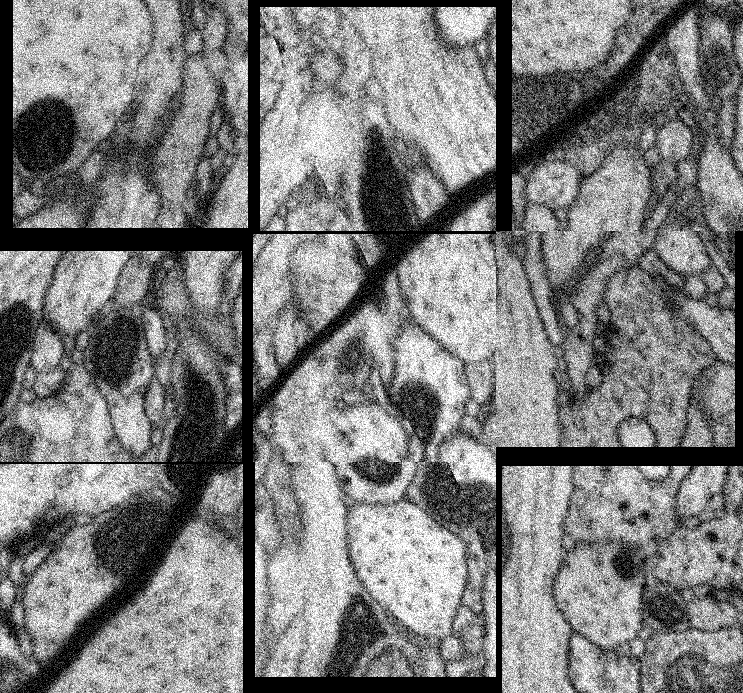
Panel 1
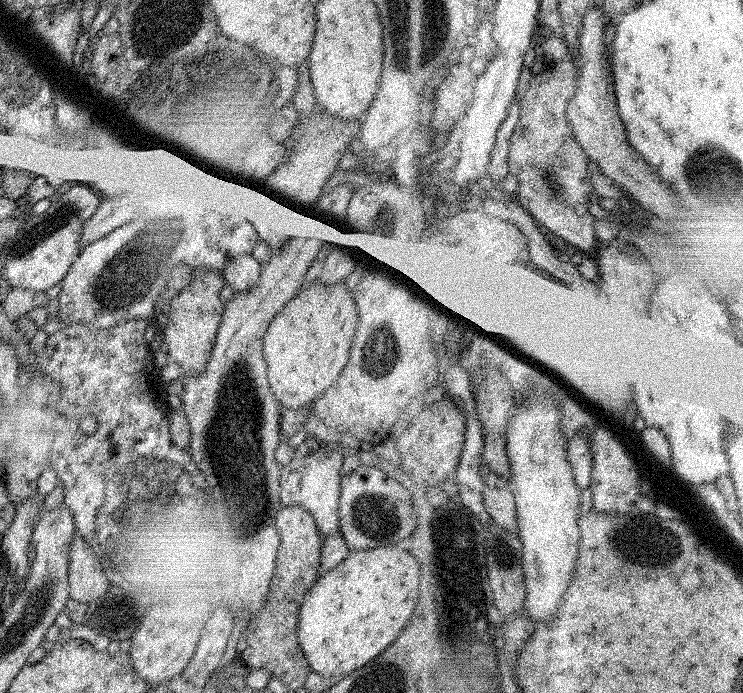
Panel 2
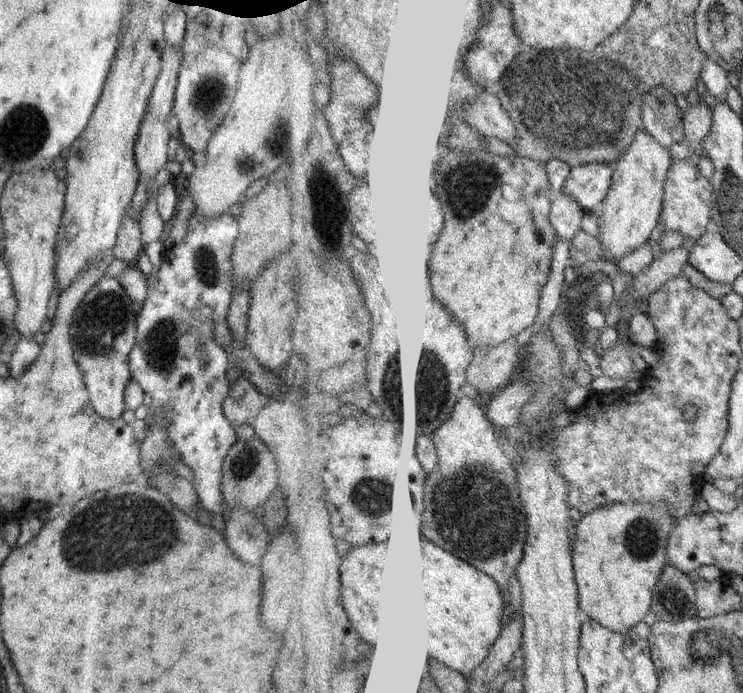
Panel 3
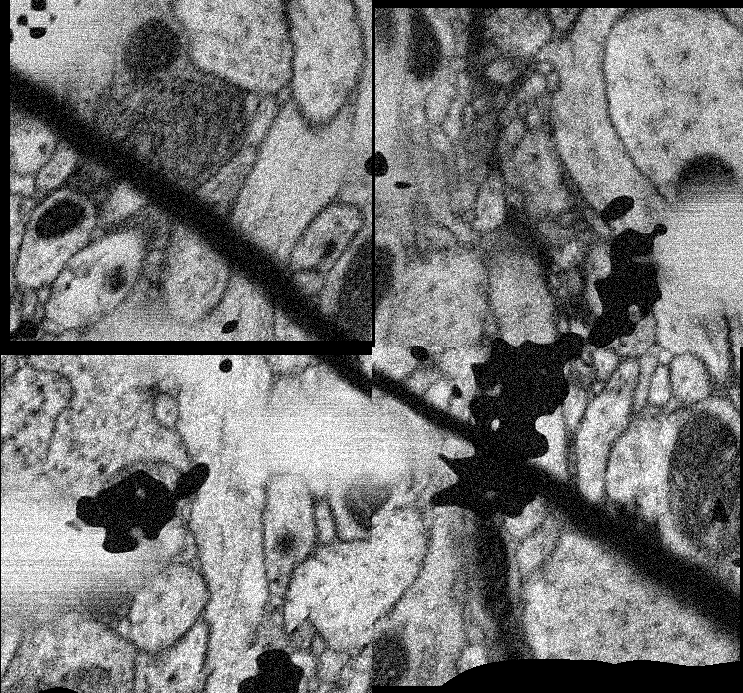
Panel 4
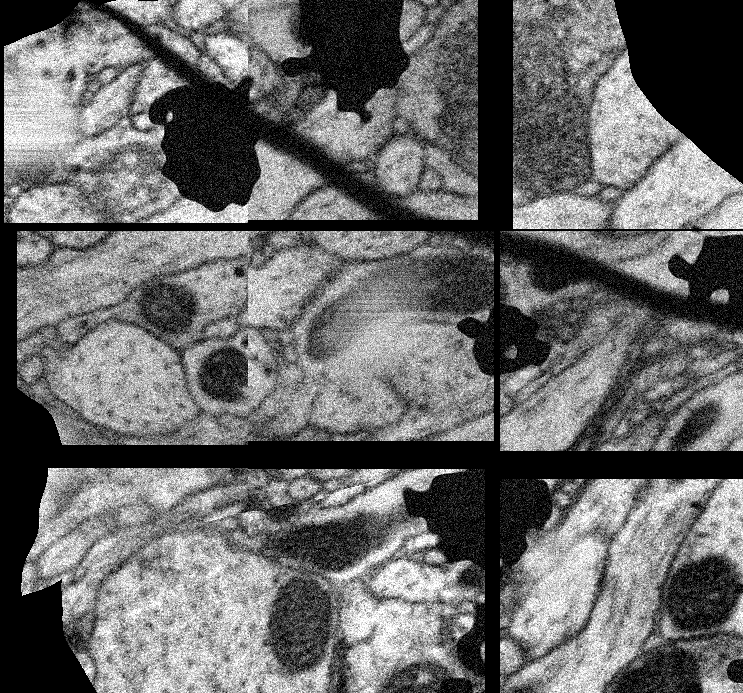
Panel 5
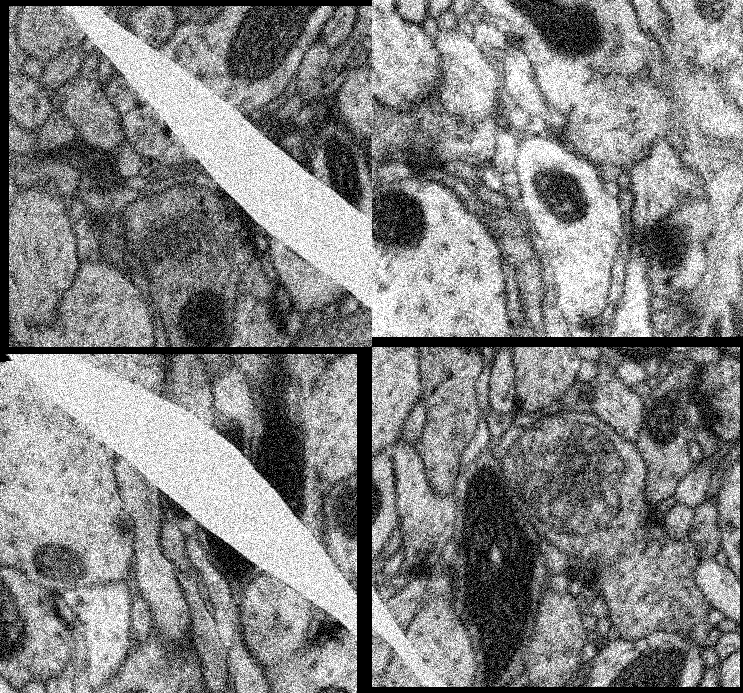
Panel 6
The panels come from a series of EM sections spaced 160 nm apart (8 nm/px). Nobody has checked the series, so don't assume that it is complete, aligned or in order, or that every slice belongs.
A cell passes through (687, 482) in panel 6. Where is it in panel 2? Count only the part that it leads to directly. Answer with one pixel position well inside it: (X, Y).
(16, 546)

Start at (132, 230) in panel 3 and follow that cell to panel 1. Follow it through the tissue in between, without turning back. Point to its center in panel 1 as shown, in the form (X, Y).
(131, 283)

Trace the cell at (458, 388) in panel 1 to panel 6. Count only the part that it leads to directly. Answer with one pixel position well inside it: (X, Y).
(426, 522)

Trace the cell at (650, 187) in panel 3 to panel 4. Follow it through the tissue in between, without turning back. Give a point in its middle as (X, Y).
(198, 263)

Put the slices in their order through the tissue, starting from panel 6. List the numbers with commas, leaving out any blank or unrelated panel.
6, 2, 4, 5, 1, 3

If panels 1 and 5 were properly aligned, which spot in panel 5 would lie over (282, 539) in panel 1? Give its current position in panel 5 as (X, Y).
(167, 505)

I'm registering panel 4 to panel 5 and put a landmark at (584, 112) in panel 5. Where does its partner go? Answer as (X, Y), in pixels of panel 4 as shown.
(194, 72)

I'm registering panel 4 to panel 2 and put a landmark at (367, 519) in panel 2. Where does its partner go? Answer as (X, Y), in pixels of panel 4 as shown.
(367, 504)

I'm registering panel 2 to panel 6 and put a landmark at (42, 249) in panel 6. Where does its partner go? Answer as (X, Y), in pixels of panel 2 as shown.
(347, 83)

